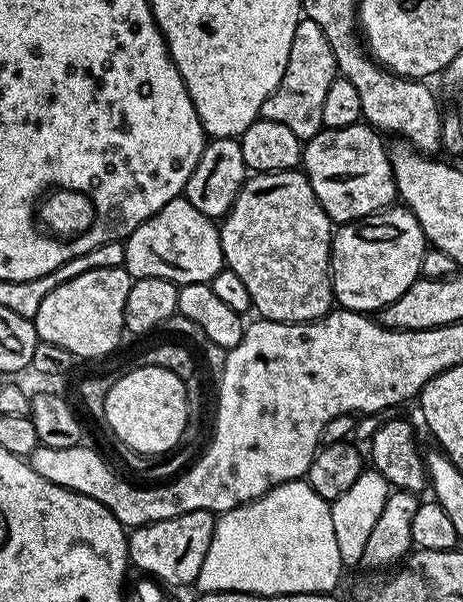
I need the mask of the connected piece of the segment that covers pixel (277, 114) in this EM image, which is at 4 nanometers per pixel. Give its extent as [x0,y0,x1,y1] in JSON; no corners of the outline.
[261,17,337,141]

